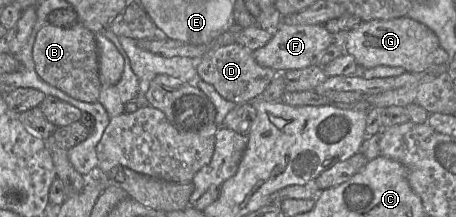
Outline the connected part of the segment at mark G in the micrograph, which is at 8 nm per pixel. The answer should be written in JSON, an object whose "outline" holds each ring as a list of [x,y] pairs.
{"outline":[[[407,16],[389,20],[362,22],[348,32],[345,53],[352,55],[358,66],[369,69],[376,66],[402,67],[406,72],[429,70],[428,56],[440,47],[437,35],[426,25]]]}

